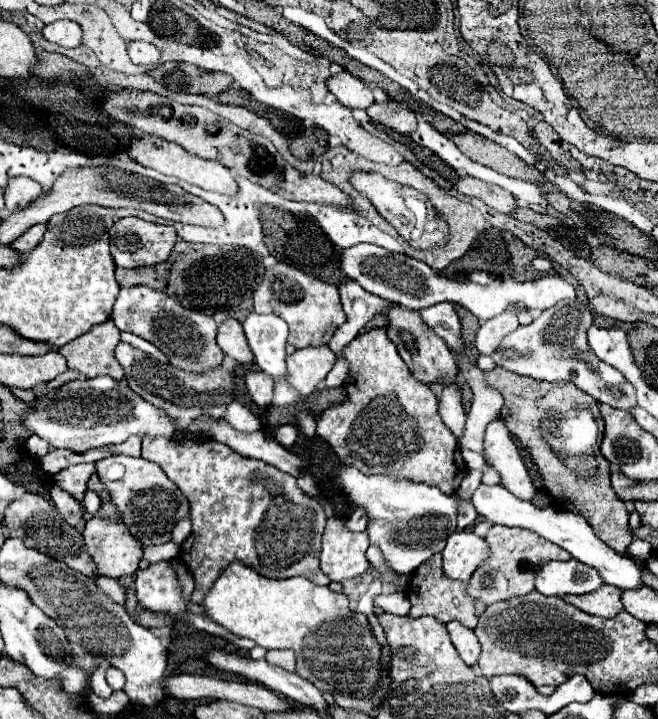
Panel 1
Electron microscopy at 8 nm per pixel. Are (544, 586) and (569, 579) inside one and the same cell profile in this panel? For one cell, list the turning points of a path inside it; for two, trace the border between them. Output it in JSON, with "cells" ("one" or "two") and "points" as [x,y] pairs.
{"cells":"one","points":[[557,577]]}

